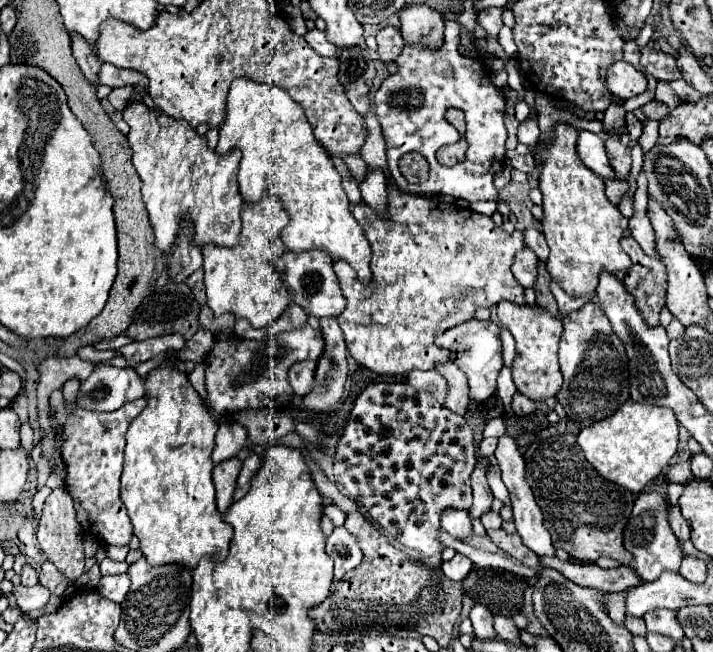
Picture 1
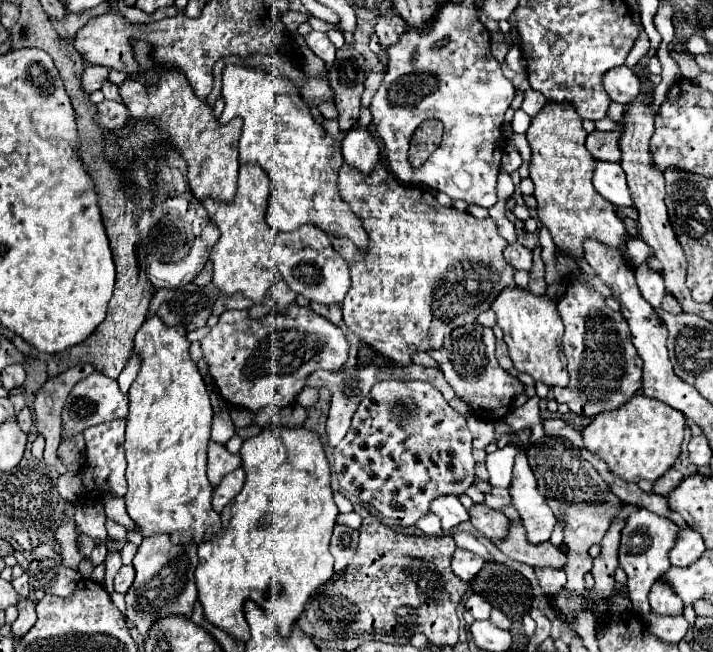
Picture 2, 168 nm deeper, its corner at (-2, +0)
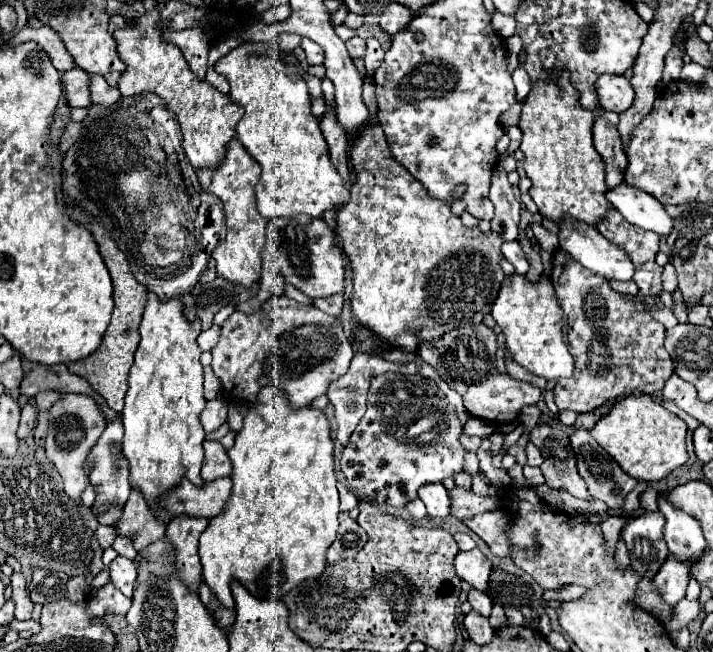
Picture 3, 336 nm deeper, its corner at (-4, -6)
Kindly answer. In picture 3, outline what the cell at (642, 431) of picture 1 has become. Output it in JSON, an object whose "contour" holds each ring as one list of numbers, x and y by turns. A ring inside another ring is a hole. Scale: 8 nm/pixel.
{"contour":[[630,395,628,399,616,401,608,415,604,415,590,435,596,443,608,451,616,463,636,481,652,483,670,475,676,467,688,461,686,451,686,423,654,401,650,395]]}

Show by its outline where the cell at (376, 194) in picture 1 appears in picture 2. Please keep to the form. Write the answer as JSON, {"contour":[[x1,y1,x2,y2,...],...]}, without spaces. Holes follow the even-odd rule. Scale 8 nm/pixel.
{"contour":[[358,123,352,125,352,129,346,133,342,143,344,161,360,169,362,173,370,173,378,161,378,153,380,153,380,147,374,141,372,131,358,127]]}

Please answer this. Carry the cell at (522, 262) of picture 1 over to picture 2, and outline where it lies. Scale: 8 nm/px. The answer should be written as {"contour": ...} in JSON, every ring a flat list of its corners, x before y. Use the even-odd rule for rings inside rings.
{"contour":[[510,243,510,245,506,247,504,257,506,257,506,261,508,261,514,269,530,271,530,267,532,267,532,251,526,249,526,247,520,245,520,243]]}

